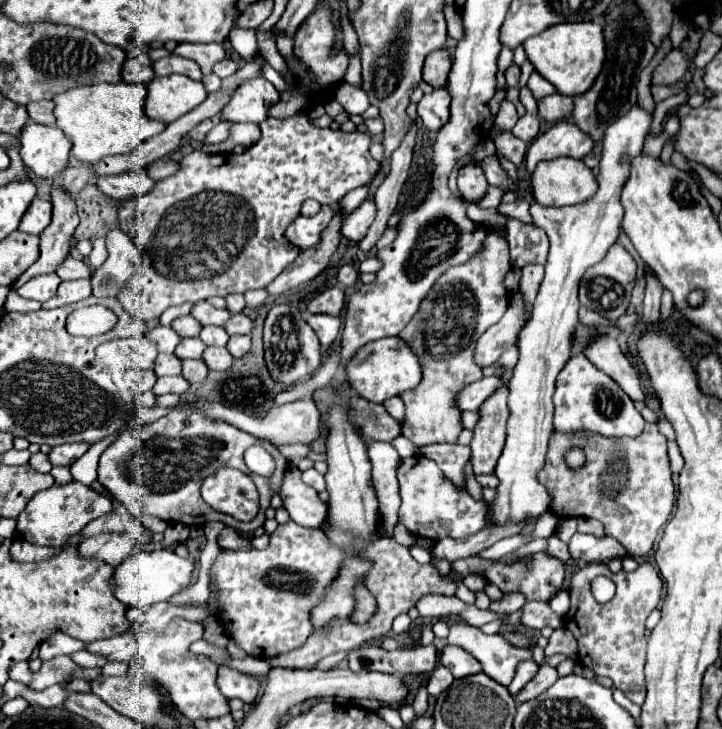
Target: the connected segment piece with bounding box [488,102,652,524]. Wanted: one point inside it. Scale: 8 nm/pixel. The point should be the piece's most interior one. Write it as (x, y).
(580, 235)

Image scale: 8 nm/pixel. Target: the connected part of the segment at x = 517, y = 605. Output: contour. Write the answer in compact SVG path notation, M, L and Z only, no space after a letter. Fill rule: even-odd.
M504 594L504 598L500 602L490 604L490 610L494 610L494 612L518 612L524 604L526 604L526 600L522 598L522 594Z

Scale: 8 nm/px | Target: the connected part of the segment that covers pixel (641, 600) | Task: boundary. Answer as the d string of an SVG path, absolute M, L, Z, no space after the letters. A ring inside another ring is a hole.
M642 562L634 572L616 572L612 574L606 564L588 564L582 570L578 570L572 578L570 578L570 600L572 606L568 610L568 614L564 616L564 626L574 634L574 638L578 640L578 662L590 670L594 670L598 676L610 678L614 682L614 688L622 690L634 704L642 706L644 698L646 698L646 684L644 684L644 660L646 660L647 643L646 636L646 618L650 616L650 612L658 606L660 598L662 598L662 580L656 572L656 568L648 562ZM596 576L606 576L616 584L616 594L610 602L600 604L594 600L592 592L590 592L590 582Z

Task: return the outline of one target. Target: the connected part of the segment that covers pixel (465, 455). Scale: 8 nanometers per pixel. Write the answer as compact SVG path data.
M430 444L422 446L420 454L432 458L450 482L464 486L464 464L470 458L470 446L462 444Z

